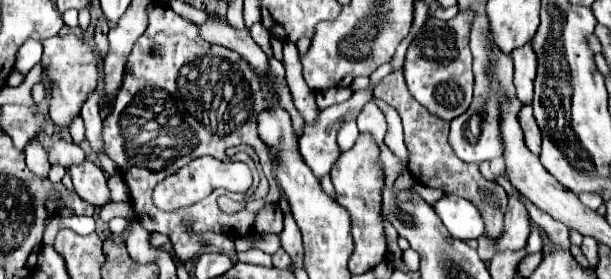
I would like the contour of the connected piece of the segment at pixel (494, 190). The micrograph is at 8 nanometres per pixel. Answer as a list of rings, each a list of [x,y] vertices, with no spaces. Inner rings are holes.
[[[403,70],[385,76],[383,82],[375,88],[375,98],[381,98],[387,104],[391,104],[401,116],[403,130],[405,130],[405,146],[409,150],[409,164],[407,166],[409,166],[409,172],[417,178],[417,182],[431,186],[431,188],[441,188],[445,194],[455,194],[455,196],[461,196],[465,200],[471,200],[485,218],[487,236],[491,240],[497,240],[503,234],[503,216],[505,216],[505,208],[507,208],[507,192],[499,184],[485,180],[481,176],[477,164],[467,164],[455,156],[455,152],[447,140],[449,122],[429,114],[423,106],[417,104],[417,100],[407,90]]]

